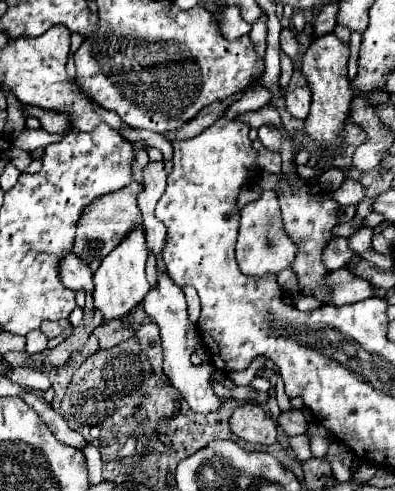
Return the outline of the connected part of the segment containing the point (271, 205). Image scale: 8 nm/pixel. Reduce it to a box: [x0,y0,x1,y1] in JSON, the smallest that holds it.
[237,192,299,276]

